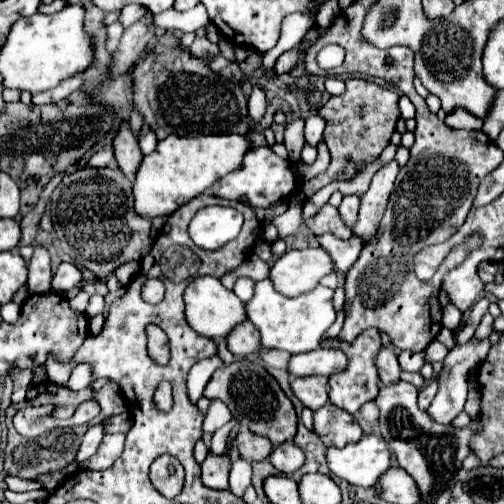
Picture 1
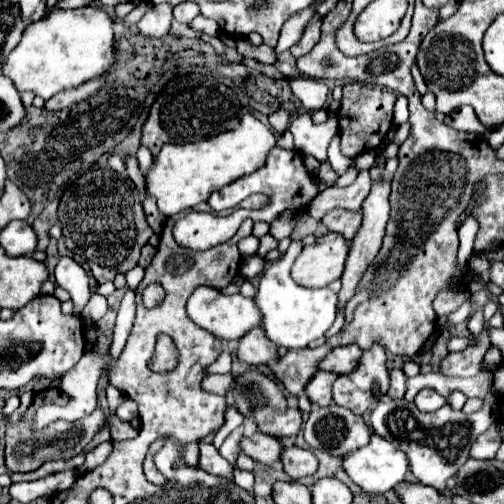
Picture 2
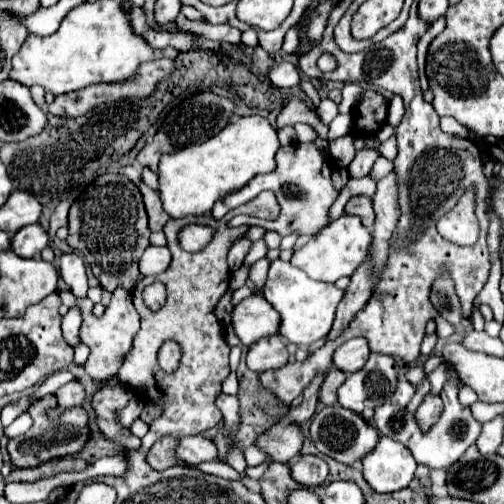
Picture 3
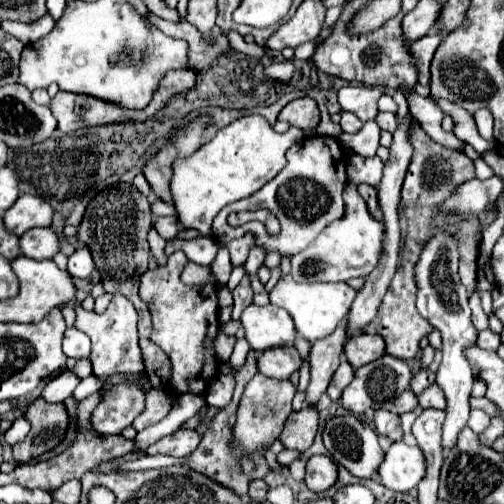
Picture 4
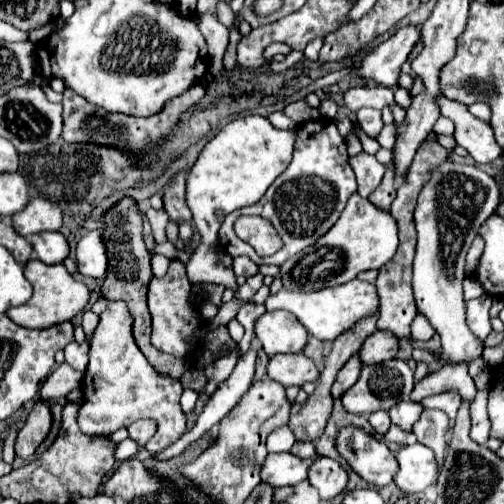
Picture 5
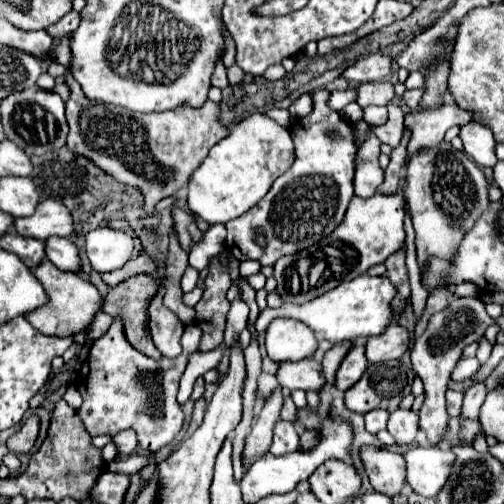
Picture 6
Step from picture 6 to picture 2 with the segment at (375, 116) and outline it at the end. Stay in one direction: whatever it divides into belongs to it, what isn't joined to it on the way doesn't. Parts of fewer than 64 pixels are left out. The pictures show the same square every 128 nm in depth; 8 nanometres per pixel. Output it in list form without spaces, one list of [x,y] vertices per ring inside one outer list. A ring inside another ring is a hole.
[[[360,172],[356,182],[346,188],[336,188],[336,186],[326,188],[320,196],[316,196],[311,202],[308,213],[320,221],[332,208],[344,208],[344,210],[356,212],[356,210],[360,210],[362,200],[368,196],[370,186],[372,186],[372,180],[370,180],[368,172]]]

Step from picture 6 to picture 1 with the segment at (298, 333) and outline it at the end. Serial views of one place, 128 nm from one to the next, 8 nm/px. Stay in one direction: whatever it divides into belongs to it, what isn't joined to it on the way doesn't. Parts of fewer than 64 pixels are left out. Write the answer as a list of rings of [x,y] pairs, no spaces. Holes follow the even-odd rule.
[[[196,276],[184,292],[184,304],[186,304],[186,320],[190,328],[202,336],[214,338],[215,342],[219,342],[220,338],[226,338],[226,334],[246,318],[244,302],[240,302],[240,298],[232,290],[226,290],[220,284],[220,280],[212,276]]]

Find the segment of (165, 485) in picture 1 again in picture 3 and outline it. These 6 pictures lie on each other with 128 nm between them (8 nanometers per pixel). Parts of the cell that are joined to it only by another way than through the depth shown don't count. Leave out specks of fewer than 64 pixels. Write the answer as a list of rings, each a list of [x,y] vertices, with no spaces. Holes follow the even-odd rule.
[[[176,436],[160,438],[148,452],[149,465],[157,471],[181,465],[183,460],[176,456],[176,444],[180,444],[180,438],[176,438]]]

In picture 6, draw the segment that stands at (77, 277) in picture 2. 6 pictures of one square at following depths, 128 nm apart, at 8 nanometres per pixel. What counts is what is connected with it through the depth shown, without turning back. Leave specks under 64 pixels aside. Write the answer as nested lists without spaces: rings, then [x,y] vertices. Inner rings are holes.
[[[96,228],[86,234],[86,256],[96,272],[122,268],[134,256],[134,240],[112,228]]]

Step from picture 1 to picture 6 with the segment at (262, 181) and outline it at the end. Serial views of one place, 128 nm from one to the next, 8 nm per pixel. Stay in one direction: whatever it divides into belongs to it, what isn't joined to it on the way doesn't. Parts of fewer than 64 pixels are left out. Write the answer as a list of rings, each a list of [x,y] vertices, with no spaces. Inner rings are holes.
[[[328,90],[314,92],[314,110],[296,120],[290,128],[296,148],[292,168],[272,184],[268,194],[248,212],[248,216],[226,222],[228,236],[224,246],[236,260],[258,260],[262,266],[274,266],[278,258],[308,248],[308,236],[312,246],[342,222],[346,206],[354,196],[356,146],[350,122],[326,106],[328,96]],[[252,228],[264,228],[268,248],[254,244]]]

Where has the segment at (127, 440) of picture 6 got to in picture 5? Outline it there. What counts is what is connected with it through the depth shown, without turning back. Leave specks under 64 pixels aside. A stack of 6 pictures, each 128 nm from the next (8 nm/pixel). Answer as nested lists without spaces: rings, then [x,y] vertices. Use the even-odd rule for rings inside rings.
[[[138,420],[128,426],[128,432],[130,438],[134,438],[136,442],[140,442],[140,446],[144,446],[150,440],[150,436],[156,432],[156,420]]]

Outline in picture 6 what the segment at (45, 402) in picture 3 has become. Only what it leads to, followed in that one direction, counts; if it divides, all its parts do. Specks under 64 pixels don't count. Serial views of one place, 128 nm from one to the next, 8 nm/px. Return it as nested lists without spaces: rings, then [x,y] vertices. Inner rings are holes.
[[[34,414],[34,416],[30,416],[22,424],[22,428],[14,436],[8,438],[8,442],[6,442],[8,450],[14,452],[14,454],[30,452],[32,446],[34,446],[34,442],[36,442],[36,438],[38,438],[38,430],[40,430],[40,418]]]

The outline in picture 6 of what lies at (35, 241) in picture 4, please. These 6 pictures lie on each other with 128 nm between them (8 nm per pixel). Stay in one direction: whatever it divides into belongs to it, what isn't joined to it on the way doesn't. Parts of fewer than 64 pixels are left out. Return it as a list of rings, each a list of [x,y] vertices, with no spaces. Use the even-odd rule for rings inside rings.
[[[52,236],[46,242],[46,258],[60,270],[70,270],[70,272],[78,272],[80,270],[78,248],[68,238]]]

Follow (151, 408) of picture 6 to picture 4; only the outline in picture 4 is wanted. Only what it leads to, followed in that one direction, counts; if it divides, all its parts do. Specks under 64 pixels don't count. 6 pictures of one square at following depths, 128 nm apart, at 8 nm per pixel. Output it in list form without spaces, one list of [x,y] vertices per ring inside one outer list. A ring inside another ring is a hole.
[[[114,294],[110,300],[110,306],[106,308],[104,314],[96,314],[90,310],[84,310],[82,304],[74,304],[76,312],[76,328],[88,334],[92,340],[92,370],[94,376],[98,378],[108,378],[110,374],[134,374],[134,372],[144,372],[144,362],[142,362],[142,352],[138,346],[138,328],[136,328],[136,308],[132,302],[128,302],[126,296]],[[106,386],[106,396],[92,412],[92,426],[100,434],[120,434],[144,410],[144,392],[136,386]],[[178,430],[170,436],[160,438],[156,444],[148,446],[146,454],[168,454],[168,456],[190,456],[198,444],[200,444],[202,436],[194,430]]]

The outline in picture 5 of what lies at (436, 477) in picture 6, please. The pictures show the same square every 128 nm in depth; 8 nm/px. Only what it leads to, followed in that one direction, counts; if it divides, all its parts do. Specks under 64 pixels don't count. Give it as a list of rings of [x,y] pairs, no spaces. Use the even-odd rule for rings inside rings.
[[[422,444],[402,446],[396,454],[398,472],[394,476],[394,484],[402,492],[422,492],[436,478],[436,460],[430,448]]]

